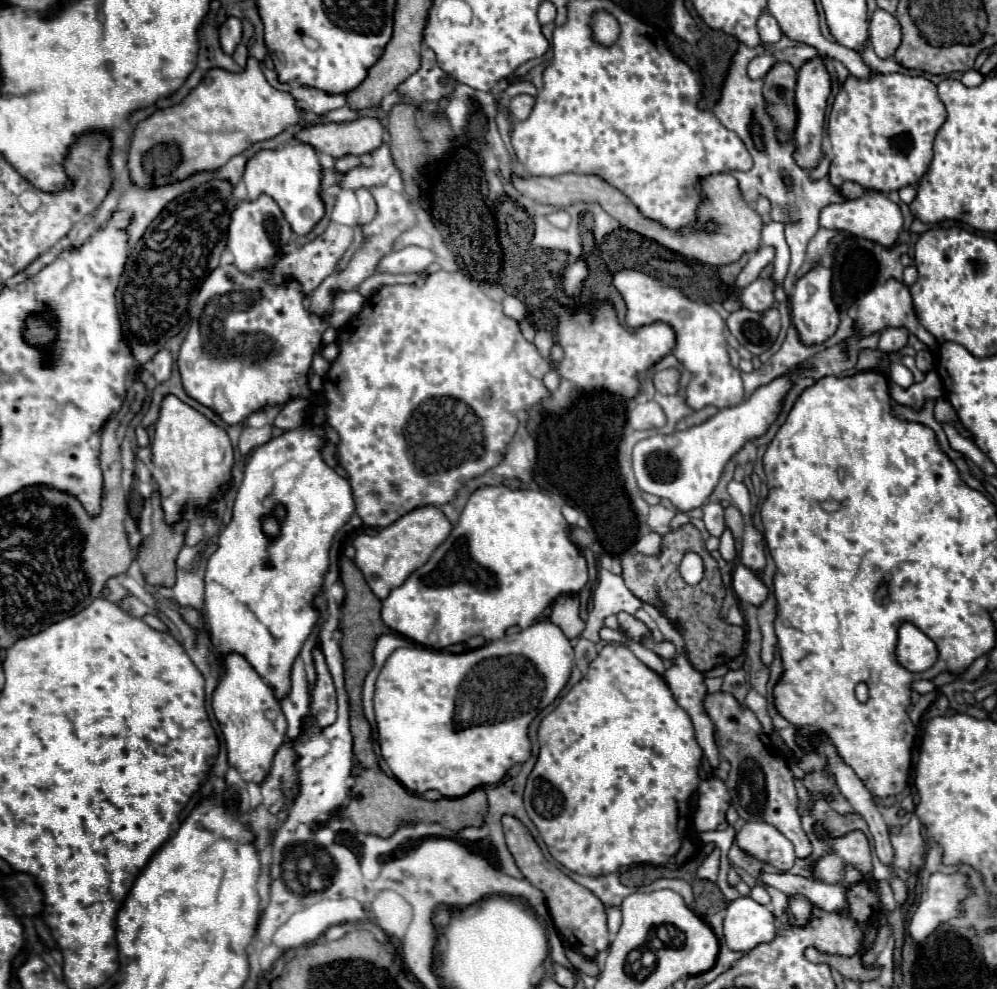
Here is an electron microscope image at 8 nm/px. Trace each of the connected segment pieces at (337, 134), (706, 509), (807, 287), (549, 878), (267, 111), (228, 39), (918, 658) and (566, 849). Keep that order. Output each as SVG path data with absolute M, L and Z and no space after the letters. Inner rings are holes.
M359 117L343 123L323 123L301 127L295 139L311 145L315 151L341 159L345 155L365 155L383 143L383 127L379 119Z
M707 503L703 505L703 523L713 537L721 537L725 531L725 521L723 521L723 507L719 503Z
M817 263L811 271L799 277L795 283L791 307L793 325L797 327L797 331L801 331L801 339L805 339L805 343L823 343L825 339L829 339L839 325L839 313L831 299L831 269Z
M505 815L503 831L505 831L507 847L517 863L517 867L521 869L523 877L545 895L547 909L549 909L551 919L553 919L559 935L563 937L563 941L587 959L595 959L597 953L607 951L609 949L609 931L607 931L607 919L605 919L605 905L591 891L585 891L585 887L581 887L579 883L569 879L555 865L547 863L545 857L541 855L541 849L537 847L537 843L533 841L533 837L529 835L529 831L525 829L525 825L521 821Z
M249 56L247 67L241 73L229 73L223 69L213 69L205 79L183 99L183 103L155 111L147 121L139 123L135 129L135 137L129 151L129 171L133 183L139 187L155 187L167 185L179 179L185 179L197 171L211 171L225 165L231 157L243 153L257 141L273 139L289 127L301 125L301 109L291 93L283 93L273 89L261 73L261 65L257 59Z
M227 19L221 29L219 29L219 43L223 53L231 55L235 51L235 47L241 41L241 21L239 19Z
M903 623L899 629L897 660L909 671L925 671L937 661L937 647L915 625Z
M611 643L601 649L597 659L589 665L587 675L561 699L561 703L547 717L543 717L537 735L539 735L539 757L527 779L523 799L525 799L525 811L529 819L535 823L539 835L547 845L547 851L555 861L559 861L563 867L579 875L601 877L601 875L619 871L621 865L633 865L633 863L663 865L679 851L681 839L683 839L683 827L688 827L687 820L691 811L689 800L699 785L699 765L701 765L703 751L695 739L691 717L683 707L677 705L667 683L661 679L659 673L643 665L625 645Z

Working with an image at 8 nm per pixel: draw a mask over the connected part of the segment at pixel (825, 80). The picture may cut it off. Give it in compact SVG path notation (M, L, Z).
M825 57L813 59L805 63L797 75L797 89L795 89L795 107L797 107L797 125L795 125L795 153L793 159L801 169L815 169L823 159L821 139L823 139L823 123L825 123L825 107L827 97L831 93L831 79L825 69Z

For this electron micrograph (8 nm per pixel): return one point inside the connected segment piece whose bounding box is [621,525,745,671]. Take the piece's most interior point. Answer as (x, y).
(695, 610)

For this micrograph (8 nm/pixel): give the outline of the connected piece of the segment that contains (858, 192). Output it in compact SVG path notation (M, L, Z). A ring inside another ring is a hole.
M845 182L841 187L842 194L850 200L861 197L865 190L855 182Z

